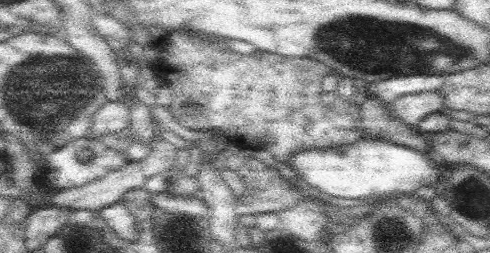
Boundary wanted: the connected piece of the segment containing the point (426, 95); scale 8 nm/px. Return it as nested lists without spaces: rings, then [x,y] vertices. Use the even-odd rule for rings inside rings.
[[[442,89],[406,94],[390,105],[390,114],[403,120],[407,125],[416,127],[426,116],[430,116],[434,112],[444,111],[444,100],[446,97],[444,97]]]

